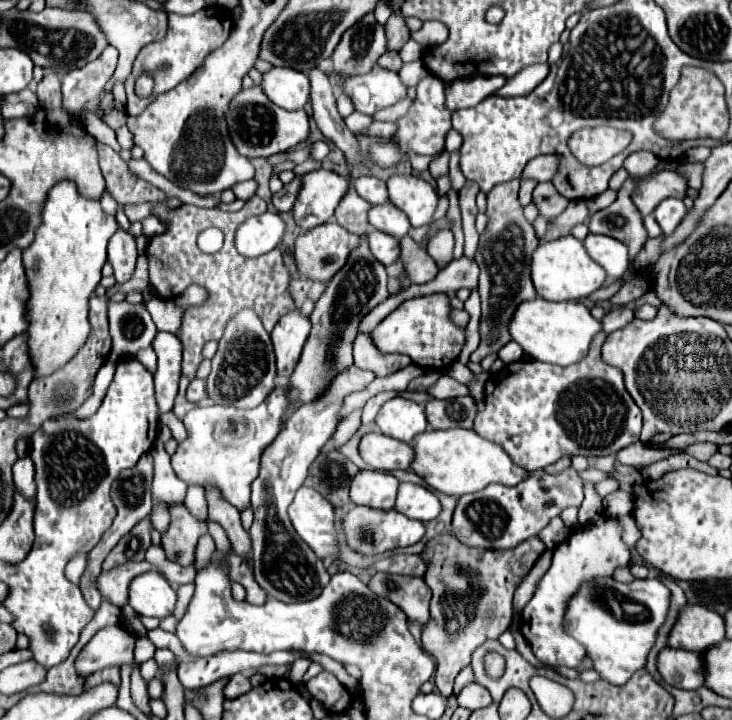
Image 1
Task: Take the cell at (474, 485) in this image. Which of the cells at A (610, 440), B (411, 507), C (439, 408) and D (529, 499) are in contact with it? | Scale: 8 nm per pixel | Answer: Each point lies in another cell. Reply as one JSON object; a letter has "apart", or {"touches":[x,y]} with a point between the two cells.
{"A":{"touches":[502,450]},"B":{"touches":[429,488]},"C":{"touches":[449,428]},"D":{"touches":[494,483]}}

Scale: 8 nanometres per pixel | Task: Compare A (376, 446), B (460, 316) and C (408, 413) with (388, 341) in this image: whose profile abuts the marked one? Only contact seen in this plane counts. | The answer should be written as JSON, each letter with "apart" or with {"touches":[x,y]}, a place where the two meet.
{"A":"apart","B":{"touches":[450,319]},"C":"apart"}

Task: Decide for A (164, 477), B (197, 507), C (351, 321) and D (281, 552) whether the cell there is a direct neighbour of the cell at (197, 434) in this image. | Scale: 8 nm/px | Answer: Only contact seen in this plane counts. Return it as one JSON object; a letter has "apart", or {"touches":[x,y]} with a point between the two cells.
{"A":{"touches":[176,474]},"B":{"touches":[198,486]},"C":{"touches":[291,394]},"D":{"touches":[262,453]}}

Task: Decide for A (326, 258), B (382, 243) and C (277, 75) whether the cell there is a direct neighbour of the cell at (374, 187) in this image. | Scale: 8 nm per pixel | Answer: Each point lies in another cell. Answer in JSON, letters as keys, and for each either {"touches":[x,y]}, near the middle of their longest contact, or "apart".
{"A":"apart","B":"apart","C":"apart"}

